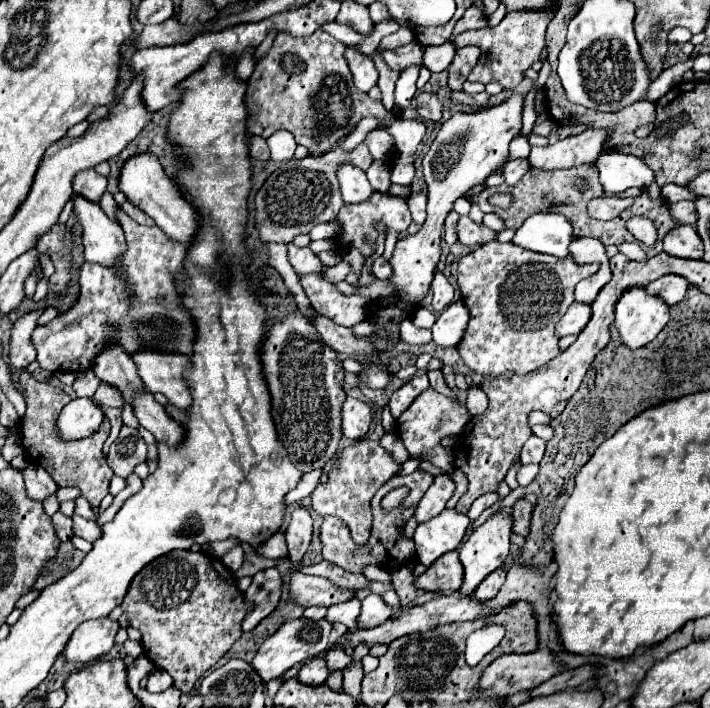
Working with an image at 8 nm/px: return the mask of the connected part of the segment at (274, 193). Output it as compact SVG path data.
M360 144L352 152L344 152L334 146L330 152L320 156L306 156L302 160L290 158L278 170L274 170L254 198L256 228L260 232L260 240L288 244L294 236L308 234L316 224L334 220L344 204L336 180L336 166L342 162L352 162L354 166L368 170L372 156L364 144Z

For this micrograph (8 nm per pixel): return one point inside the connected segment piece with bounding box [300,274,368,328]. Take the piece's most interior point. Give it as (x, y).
(347, 310)

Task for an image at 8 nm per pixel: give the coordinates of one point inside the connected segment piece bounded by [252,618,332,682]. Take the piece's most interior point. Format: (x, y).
(299, 639)

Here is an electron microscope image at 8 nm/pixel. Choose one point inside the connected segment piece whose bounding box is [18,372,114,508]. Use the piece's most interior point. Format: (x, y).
(81, 463)

